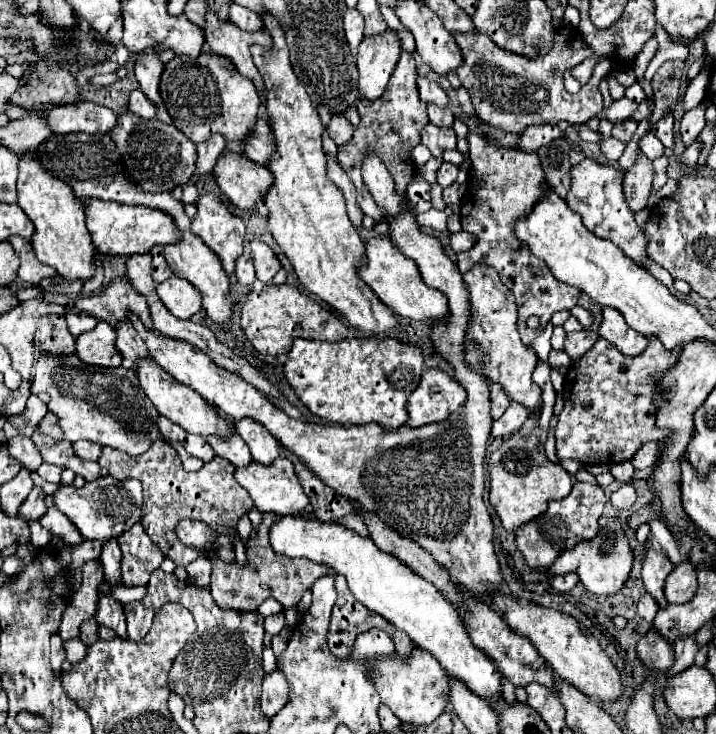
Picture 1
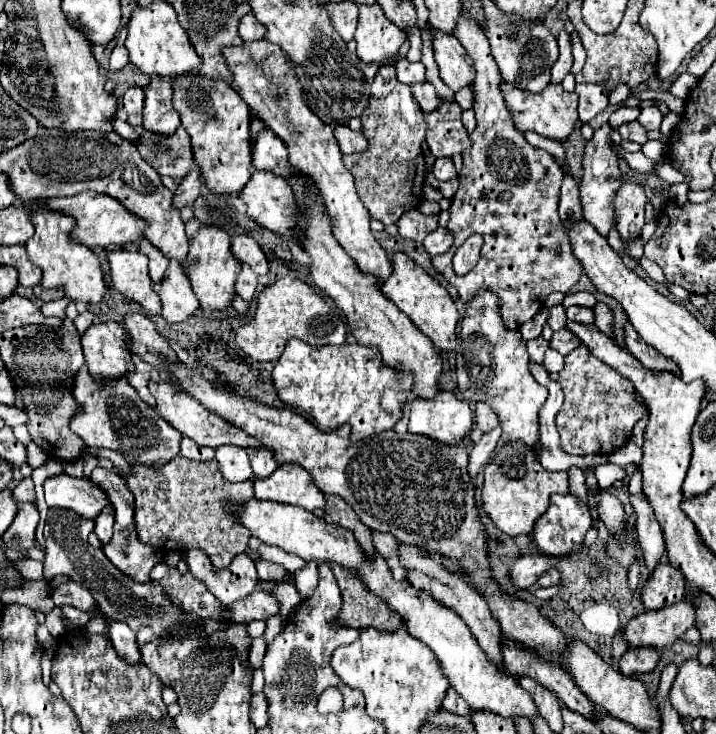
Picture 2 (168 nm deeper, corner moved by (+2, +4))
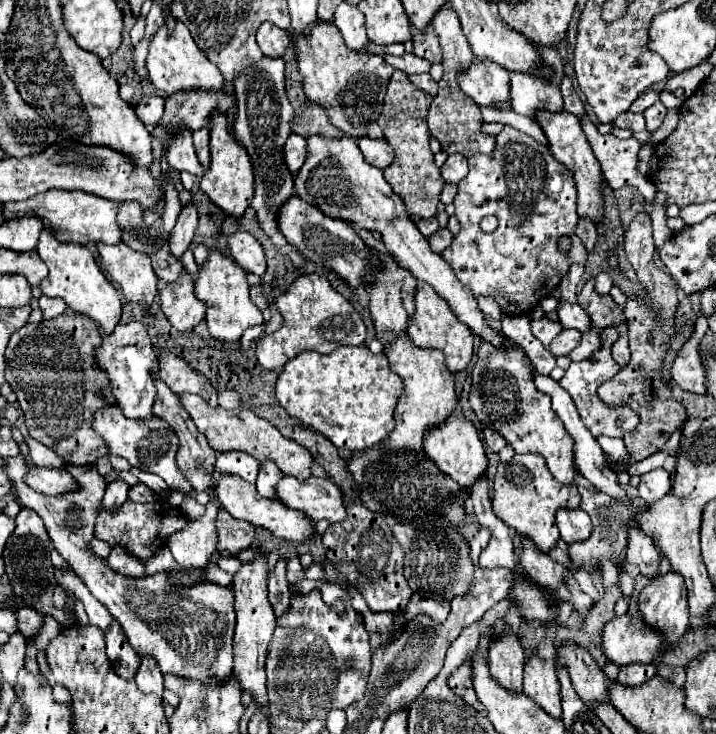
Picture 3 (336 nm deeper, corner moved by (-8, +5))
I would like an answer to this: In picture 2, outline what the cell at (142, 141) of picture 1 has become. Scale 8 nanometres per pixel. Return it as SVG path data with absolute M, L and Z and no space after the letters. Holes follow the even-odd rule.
M180 127L172 137L148 137L142 129L138 151L158 175L186 177L194 167L190 135L184 127Z

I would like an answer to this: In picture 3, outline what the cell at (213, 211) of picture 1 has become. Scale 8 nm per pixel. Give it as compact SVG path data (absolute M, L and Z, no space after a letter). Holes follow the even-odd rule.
M210 248L206 262L198 266L194 294L208 308L206 322L208 322L208 330L214 338L234 342L242 336L242 332L248 326L264 322L262 312L252 304L252 300L248 296L248 274L242 272L242 268L238 268L238 264L234 264L234 260L224 256L218 248Z

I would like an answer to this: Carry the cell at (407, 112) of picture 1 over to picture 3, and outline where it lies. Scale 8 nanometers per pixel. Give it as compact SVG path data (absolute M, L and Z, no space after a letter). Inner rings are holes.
M396 70L388 82L388 90L384 96L384 108L380 118L376 120L384 132L384 140L394 148L396 158L390 168L384 168L384 178L392 186L392 190L404 200L406 212L410 216L420 218L432 218L436 214L436 204L440 200L442 192L442 176L440 170L434 166L434 154L428 148L428 108L430 108L432 96L414 88L410 84L408 76L402 70Z

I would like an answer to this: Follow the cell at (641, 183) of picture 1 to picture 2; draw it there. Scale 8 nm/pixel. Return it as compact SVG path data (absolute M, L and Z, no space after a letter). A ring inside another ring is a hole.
M624 183L614 199L616 211L616 229L624 243L630 243L640 237L644 227L644 207L648 199L644 187L636 183Z

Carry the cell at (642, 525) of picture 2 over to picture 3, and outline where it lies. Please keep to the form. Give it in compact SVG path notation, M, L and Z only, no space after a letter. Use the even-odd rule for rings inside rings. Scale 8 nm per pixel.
M658 468L640 476L638 494L648 506L662 500L666 492L670 492L670 474L664 468Z

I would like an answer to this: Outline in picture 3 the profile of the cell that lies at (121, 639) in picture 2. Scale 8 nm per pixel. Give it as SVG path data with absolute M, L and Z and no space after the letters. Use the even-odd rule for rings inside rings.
M144 656L140 660L140 668L138 668L134 680L136 680L138 688L142 688L142 692L146 692L146 694L152 692L158 698L162 698L162 690L164 690L162 672L160 672L158 664L154 664L154 660L150 660L150 656Z

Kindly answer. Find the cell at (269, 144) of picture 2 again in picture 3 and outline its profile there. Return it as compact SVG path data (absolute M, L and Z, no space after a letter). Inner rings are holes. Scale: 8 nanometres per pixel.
M290 134L284 144L284 160L292 174L296 174L306 160L306 140L298 134Z

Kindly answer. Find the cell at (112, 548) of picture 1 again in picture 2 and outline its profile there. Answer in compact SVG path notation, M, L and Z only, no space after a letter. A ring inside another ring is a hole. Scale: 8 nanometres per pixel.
M112 505L110 507L104 507L100 511L100 517L96 517L94 521L96 521L94 533L100 537L102 545L106 545L108 539L112 537L112 525L114 525L114 509L112 509Z

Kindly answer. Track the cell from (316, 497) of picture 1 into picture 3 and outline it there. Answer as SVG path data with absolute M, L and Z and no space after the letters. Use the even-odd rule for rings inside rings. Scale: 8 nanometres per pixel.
M346 504L346 520L330 524L322 534L326 558L332 566L348 576L348 580L366 598L372 612L400 612L406 610L412 590L404 578L404 550L392 536L390 526L382 516L374 516L362 504Z

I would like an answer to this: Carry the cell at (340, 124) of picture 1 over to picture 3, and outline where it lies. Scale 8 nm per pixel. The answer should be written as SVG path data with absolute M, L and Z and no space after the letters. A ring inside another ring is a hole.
M362 136L362 138L356 138L356 144L358 144L358 148L362 150L366 162L374 164L376 168L386 168L386 166L390 166L392 160L394 160L394 150L392 150L390 144L386 144L386 140L382 140L382 138Z

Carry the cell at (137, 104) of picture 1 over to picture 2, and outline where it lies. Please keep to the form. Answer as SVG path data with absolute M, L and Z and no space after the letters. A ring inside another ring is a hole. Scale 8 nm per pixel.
M132 87L124 93L122 97L124 109L128 111L128 123L132 127L140 127L142 125L142 109L144 109L144 91L138 87Z

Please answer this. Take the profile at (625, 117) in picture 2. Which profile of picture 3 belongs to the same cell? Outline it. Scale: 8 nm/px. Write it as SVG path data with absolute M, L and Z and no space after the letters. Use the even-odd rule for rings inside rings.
M646 92L642 96L638 96L638 100L634 100L634 104L630 106L630 112L644 112L648 106L652 106L654 102L658 102L658 92Z

